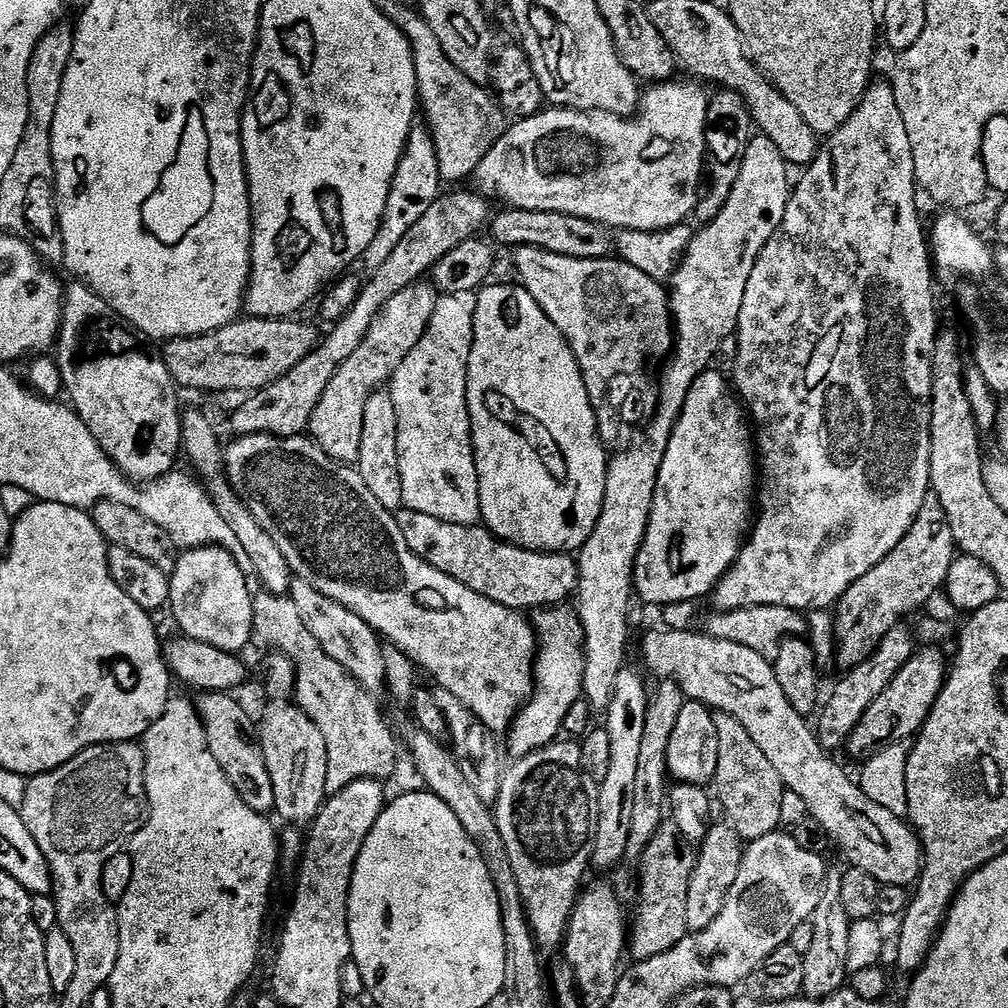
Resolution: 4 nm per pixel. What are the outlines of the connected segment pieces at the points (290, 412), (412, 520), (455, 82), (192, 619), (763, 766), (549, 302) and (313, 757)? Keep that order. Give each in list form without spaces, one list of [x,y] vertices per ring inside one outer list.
[[[460,190],[449,191],[452,192],[449,196],[448,193],[441,194],[434,201],[430,206],[430,210],[426,210],[426,214],[412,227],[410,234],[398,244],[394,254],[390,258],[386,258],[386,262],[371,273],[372,277],[366,280],[366,283],[361,287],[360,297],[354,302],[352,309],[341,320],[337,320],[331,325],[332,333],[325,340],[323,337],[309,356],[302,358],[302,362],[298,362],[298,366],[294,366],[294,370],[290,370],[285,376],[278,378],[270,386],[251,393],[245,399],[248,400],[245,404],[237,406],[236,413],[232,416],[232,428],[236,431],[235,435],[237,437],[281,436],[285,440],[291,436],[303,436],[308,432],[310,418],[314,414],[318,402],[322,402],[322,394],[326,394],[326,386],[330,386],[330,378],[334,378],[334,374],[338,374],[342,362],[346,362],[346,358],[350,358],[350,354],[354,354],[354,350],[358,350],[358,346],[362,346],[370,326],[376,321],[380,311],[386,306],[386,302],[390,302],[390,298],[394,298],[394,294],[398,294],[398,290],[406,290],[406,286],[423,281],[440,259],[446,258],[455,247],[460,246],[472,237],[479,237],[482,232],[480,227],[483,229],[489,223],[489,201],[483,195],[477,194],[475,191],[472,191],[473,193],[456,191]]]
[[[401,507],[395,513],[398,526],[402,530],[402,538],[406,538],[406,546],[410,546],[412,553],[422,558],[430,566],[442,570],[450,578],[462,582],[470,590],[490,598],[507,608],[517,610],[535,610],[563,605],[573,599],[580,582],[580,570],[577,561],[571,555],[562,552],[531,552],[519,548],[517,544],[507,544],[497,536],[493,536],[483,526],[470,524],[451,524],[442,522],[438,518],[430,518],[430,514],[418,514],[418,510]]]
[[[431,33],[412,40],[412,57],[416,63],[416,83],[418,85],[418,104],[423,119],[434,138],[434,150],[438,150],[438,170],[445,185],[456,186],[459,180],[473,175],[482,158],[495,144],[498,137],[500,116],[498,104],[488,97],[487,87],[466,78],[442,50],[442,42]]]
[[[189,548],[180,557],[176,568],[170,573],[170,613],[176,619],[183,635],[203,644],[214,646],[223,652],[243,653],[248,639],[254,636],[252,630],[252,601],[254,592],[248,589],[249,577],[238,566],[238,562],[224,548]]]
[[[725,712],[713,713],[715,730],[718,731],[718,770],[714,781],[714,790],[716,788],[718,796],[722,802],[727,819],[732,827],[739,834],[743,841],[751,842],[758,838],[765,837],[766,834],[777,831],[782,821],[782,800],[785,794],[785,786],[770,760],[763,754],[761,747],[754,742],[746,728],[733,715]]]
[[[535,247],[516,253],[519,283],[564,335],[564,341],[578,362],[586,382],[586,394],[590,394],[590,406],[596,415],[600,439],[608,446],[623,445],[628,442],[623,440],[630,439],[635,428],[643,429],[656,414],[658,384],[648,373],[648,363],[651,360],[663,361],[674,347],[674,317],[669,289],[661,281],[650,278],[650,274],[634,270],[634,266],[619,258],[583,260]]]
[[[272,702],[265,710],[264,717],[259,717],[258,731],[262,754],[266,758],[266,770],[270,770],[270,782],[274,782],[275,815],[292,824],[311,825],[329,795],[326,790],[328,755],[322,730],[314,726],[299,704]]]

